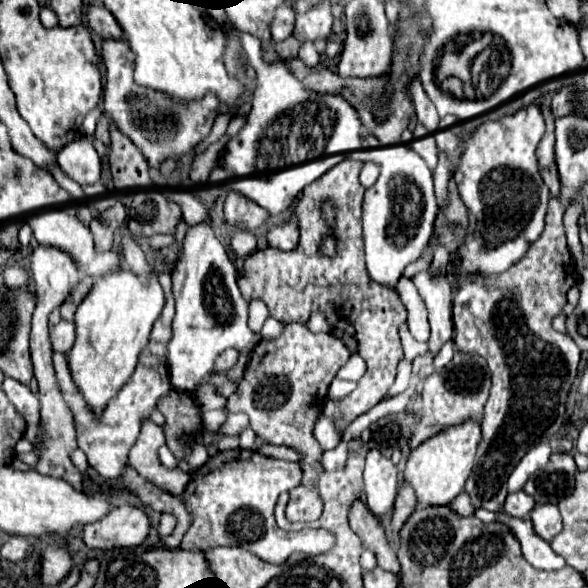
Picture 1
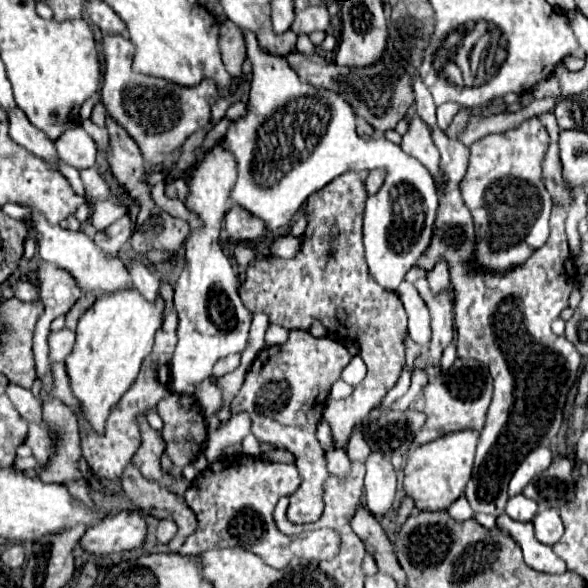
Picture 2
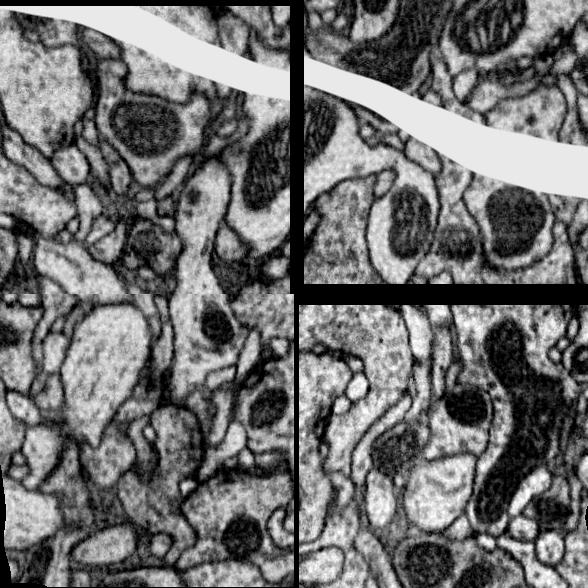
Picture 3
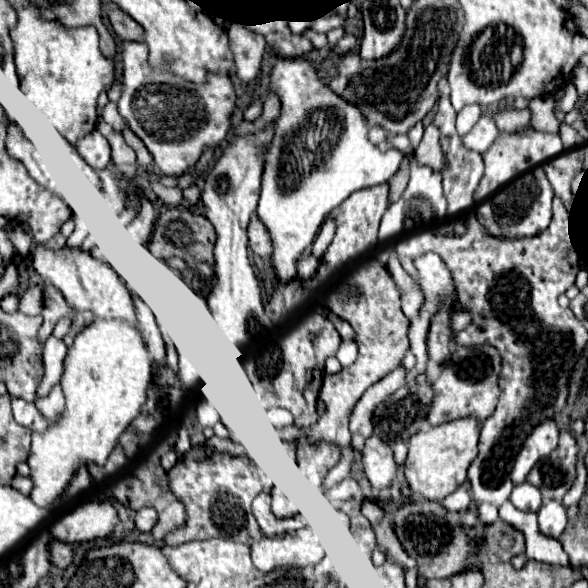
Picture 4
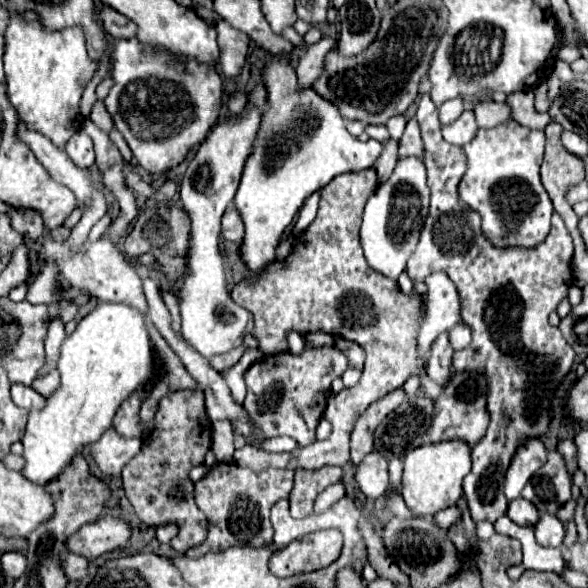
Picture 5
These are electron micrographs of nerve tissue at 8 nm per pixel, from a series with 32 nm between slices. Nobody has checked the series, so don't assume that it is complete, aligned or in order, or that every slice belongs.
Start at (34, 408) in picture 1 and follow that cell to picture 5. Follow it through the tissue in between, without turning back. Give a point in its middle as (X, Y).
(25, 397)

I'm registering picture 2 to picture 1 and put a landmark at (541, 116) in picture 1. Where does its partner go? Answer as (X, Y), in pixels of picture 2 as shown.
(545, 128)

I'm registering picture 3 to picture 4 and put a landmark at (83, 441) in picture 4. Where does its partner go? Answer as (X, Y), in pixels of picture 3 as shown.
(76, 428)

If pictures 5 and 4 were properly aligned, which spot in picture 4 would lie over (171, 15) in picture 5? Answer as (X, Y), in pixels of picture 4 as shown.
(181, 19)

